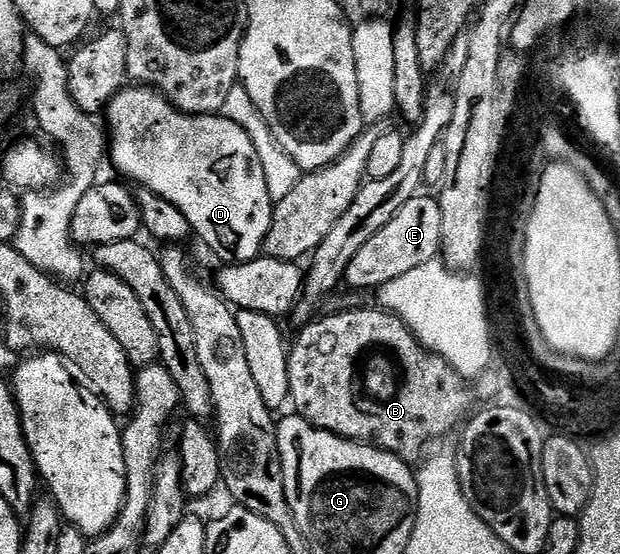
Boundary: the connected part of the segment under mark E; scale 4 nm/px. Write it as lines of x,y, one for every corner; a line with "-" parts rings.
420,193
412,197
381,229
366,243
349,261
349,269
345,276
346,286
356,287
359,291
367,291
384,287
389,281
397,281
409,269
417,269
417,265
425,265
433,261
440,254
443,242
441,241
441,209
438,198
431,199
426,193

